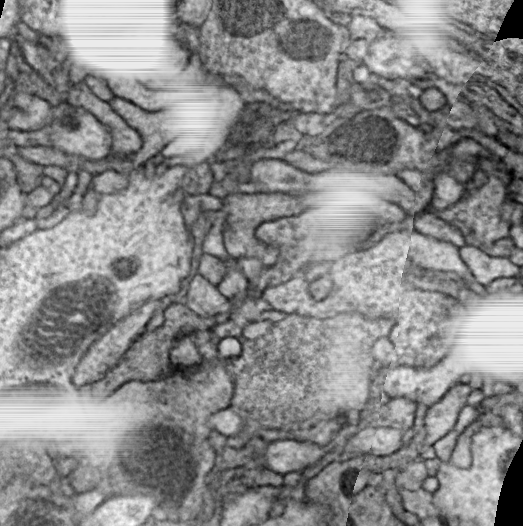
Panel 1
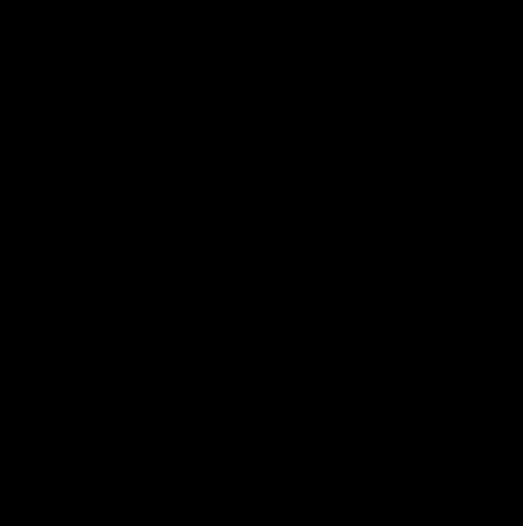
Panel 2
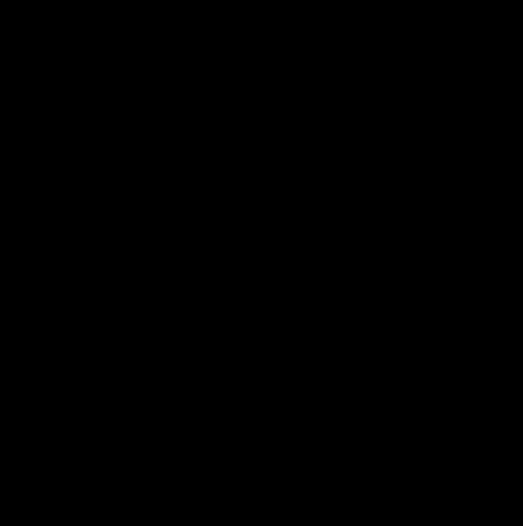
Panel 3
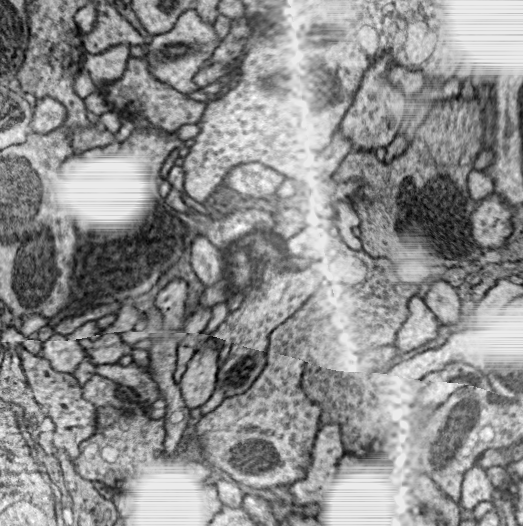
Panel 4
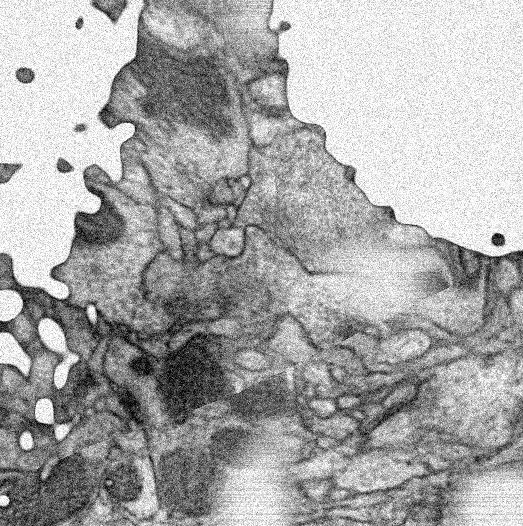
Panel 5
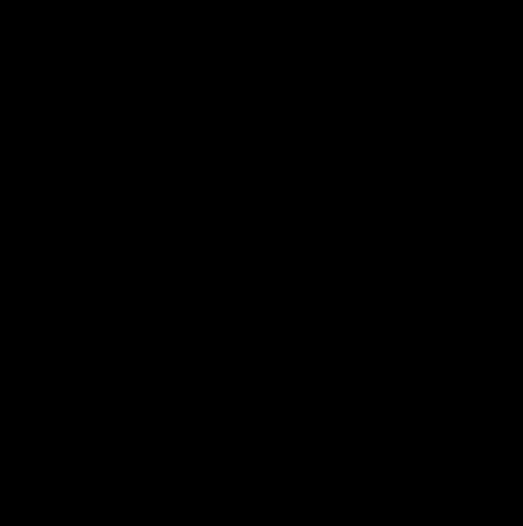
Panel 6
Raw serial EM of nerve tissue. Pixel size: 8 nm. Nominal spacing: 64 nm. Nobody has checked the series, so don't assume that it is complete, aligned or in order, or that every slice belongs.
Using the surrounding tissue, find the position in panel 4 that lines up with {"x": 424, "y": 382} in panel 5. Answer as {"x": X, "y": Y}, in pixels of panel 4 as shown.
{"x": 149, "y": 406}

